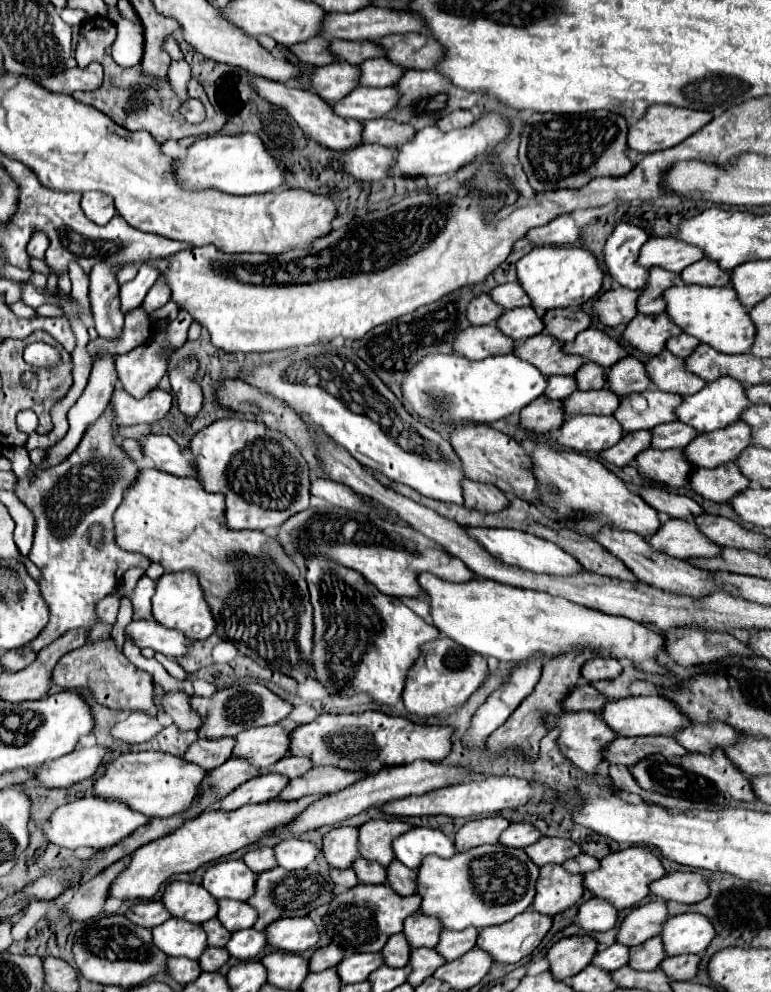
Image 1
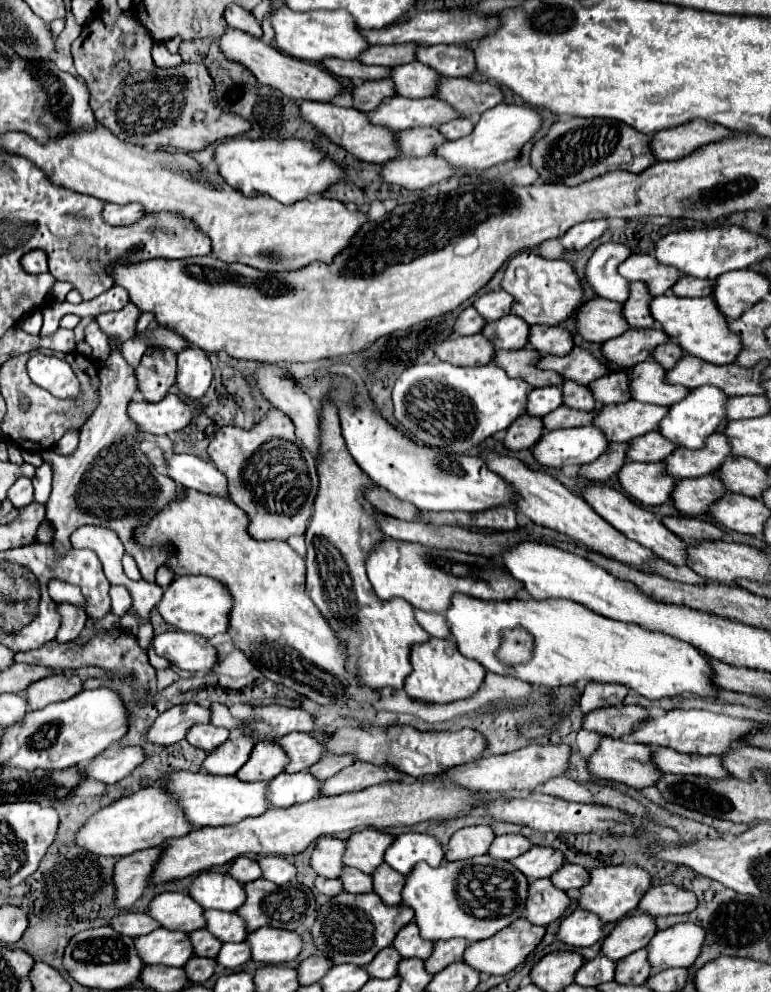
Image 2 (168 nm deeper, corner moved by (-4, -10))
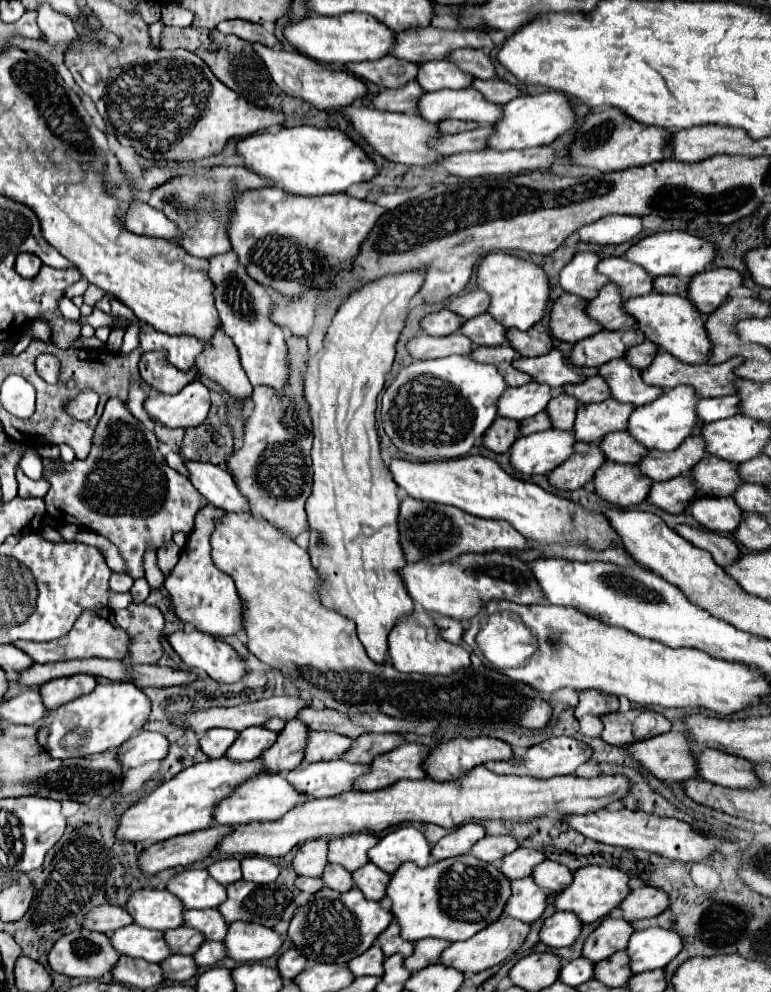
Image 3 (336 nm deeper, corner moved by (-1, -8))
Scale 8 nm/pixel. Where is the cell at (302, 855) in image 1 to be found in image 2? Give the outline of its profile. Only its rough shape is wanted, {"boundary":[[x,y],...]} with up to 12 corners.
{"boundary":[[264,856],[258,864],[264,878],[280,886],[296,876],[284,856]]}

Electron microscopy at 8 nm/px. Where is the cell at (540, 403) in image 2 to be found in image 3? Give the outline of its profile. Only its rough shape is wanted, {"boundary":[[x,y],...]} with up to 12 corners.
{"boundary":[[507,388],[497,416],[521,422],[543,412],[551,388]]}

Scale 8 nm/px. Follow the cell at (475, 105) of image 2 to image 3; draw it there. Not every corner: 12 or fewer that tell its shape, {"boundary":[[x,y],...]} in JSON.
{"boundary":[[499,78],[473,80],[489,102],[507,104],[521,90]]}

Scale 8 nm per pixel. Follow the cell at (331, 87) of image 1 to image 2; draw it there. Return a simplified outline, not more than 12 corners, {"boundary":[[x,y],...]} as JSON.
{"boundary":[[366,80],[352,88],[352,106],[370,112],[394,94],[392,80]]}

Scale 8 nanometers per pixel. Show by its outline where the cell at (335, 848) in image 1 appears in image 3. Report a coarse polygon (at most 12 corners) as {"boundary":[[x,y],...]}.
{"boundary":[[309,840],[293,860],[297,876],[319,876],[327,866],[327,840]]}

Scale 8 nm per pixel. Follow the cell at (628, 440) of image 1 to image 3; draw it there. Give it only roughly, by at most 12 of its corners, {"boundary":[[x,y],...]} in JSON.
{"boundary":[[577,442],[547,480],[571,492],[587,484],[605,456],[599,446]]}

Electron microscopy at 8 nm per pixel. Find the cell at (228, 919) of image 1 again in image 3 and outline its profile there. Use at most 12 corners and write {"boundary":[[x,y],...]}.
{"boundary":[[217,908],[183,910],[185,926],[205,940],[225,940],[227,924]]}

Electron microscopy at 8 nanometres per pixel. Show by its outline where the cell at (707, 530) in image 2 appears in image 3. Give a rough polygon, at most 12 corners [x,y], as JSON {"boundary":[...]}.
{"boundary":[[677,526],[677,534],[707,550],[717,564],[737,562],[737,544],[721,534]]}

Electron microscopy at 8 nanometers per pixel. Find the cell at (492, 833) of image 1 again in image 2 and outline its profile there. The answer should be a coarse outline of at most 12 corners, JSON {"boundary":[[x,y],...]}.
{"boundary":[[490,826],[458,830],[446,846],[446,860],[488,854]]}

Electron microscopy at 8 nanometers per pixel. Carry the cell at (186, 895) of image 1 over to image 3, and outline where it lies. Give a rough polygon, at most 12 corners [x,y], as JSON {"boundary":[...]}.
{"boundary":[[137,890],[125,910],[143,928],[183,924],[183,904],[167,890]]}

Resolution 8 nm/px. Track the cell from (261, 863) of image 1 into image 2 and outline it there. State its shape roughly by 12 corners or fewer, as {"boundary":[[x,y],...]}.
{"boundary":[[236,858],[230,872],[242,884],[262,876],[258,862]]}

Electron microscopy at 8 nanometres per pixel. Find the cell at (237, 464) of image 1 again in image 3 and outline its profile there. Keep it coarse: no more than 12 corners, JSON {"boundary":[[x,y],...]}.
{"boundary":[[287,336],[289,386],[253,388],[229,470],[251,512],[309,528],[307,338]]}

